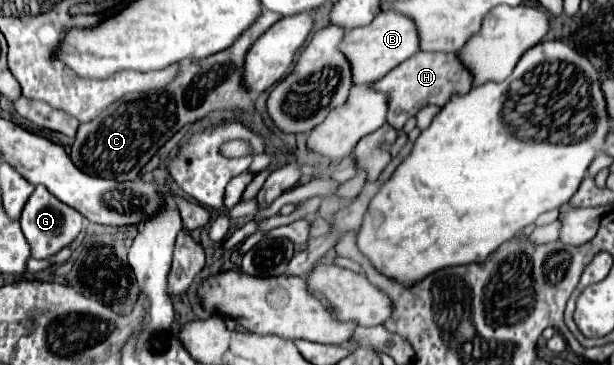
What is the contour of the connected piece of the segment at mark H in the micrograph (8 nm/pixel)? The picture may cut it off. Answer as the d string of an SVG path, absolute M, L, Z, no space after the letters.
M418 52L416 56L412 56L412 58L404 60L402 64L398 64L384 78L374 82L372 88L380 90L388 96L386 122L392 128L402 130L406 120L410 116L414 116L420 108L424 108L428 104L444 106L450 100L450 96L466 94L472 88L472 76L460 64L456 52L450 52L450 54L444 54L444 52Z

